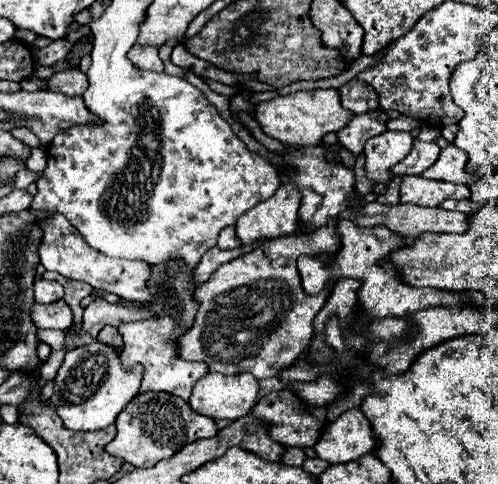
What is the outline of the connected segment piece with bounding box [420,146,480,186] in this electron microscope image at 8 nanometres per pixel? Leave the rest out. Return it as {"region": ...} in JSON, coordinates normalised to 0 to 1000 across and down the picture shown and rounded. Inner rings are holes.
{"region":[[[912,302],[892,306],[876,339],[863,343],[843,364],[859,372],[888,372],[888,376],[912,376],[912,380],[932,380],[932,384],[944,384],[960,376],[964,368],[960,355],[940,351],[940,322]]]}

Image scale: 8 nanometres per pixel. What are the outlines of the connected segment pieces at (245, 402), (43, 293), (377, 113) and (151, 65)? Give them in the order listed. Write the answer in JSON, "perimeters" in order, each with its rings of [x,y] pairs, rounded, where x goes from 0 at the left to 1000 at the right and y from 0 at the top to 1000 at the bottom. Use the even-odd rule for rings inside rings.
{"perimeters":[[[[418,769],[406,777],[386,806],[382,839],[418,864],[454,864],[454,868],[478,868],[502,851],[502,843],[514,835],[514,818],[522,806],[518,781],[510,781],[502,769],[478,769],[470,777],[450,777],[438,769]]],[[[80,574],[68,583],[68,603],[72,603],[72,624],[96,628],[96,624],[112,624],[129,612],[129,591],[116,583]]],[[[759,223],[759,227],[743,227],[731,236],[715,236],[695,264],[687,264],[679,273],[679,293],[699,306],[711,322],[719,322],[731,310],[731,298],[739,285],[759,281],[767,273],[775,273],[775,256],[779,256],[783,240],[775,236],[775,227]]],[[[265,99],[257,107],[257,124],[281,145],[329,149],[329,128],[321,124],[317,107],[309,107],[309,99]]]]}

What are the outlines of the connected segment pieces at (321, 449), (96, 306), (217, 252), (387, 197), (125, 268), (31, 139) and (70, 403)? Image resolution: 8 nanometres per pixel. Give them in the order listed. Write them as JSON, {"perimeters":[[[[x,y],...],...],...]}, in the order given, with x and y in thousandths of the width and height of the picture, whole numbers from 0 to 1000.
{"perimeters":[[[[707,843],[671,872],[651,876],[643,909],[631,917],[631,934],[663,959],[683,959],[747,934],[751,921],[755,909],[735,860],[719,843]]],[[[193,616],[189,624],[181,624],[173,632],[173,649],[169,649],[169,665],[165,665],[165,686],[161,690],[177,690],[181,698],[197,698],[197,686],[213,674],[237,674],[241,661],[281,661],[281,657],[301,657],[305,649],[293,640],[253,640],[249,632],[233,632],[213,624],[209,616]]],[[[438,508],[422,512],[422,517],[406,529],[406,537],[398,541],[398,550],[394,550],[390,587],[402,587],[406,579],[418,579],[422,566],[426,566],[442,545],[450,545],[450,541],[458,541],[458,537],[470,537],[470,533],[478,533],[478,529],[486,529],[490,521],[502,521],[502,517],[506,517],[506,512],[470,512],[470,517],[442,517]]],[[[793,364],[779,380],[775,401],[761,403],[757,415],[765,421],[791,426],[803,417],[801,384],[807,376],[809,364]]],[[[104,442],[92,455],[76,455],[76,463],[88,479],[84,500],[76,508],[76,525],[80,525],[80,541],[92,558],[112,558],[141,579],[177,583],[185,595],[229,603],[241,616],[253,616],[253,620],[265,620],[265,624],[293,628],[293,624],[305,620],[305,607],[293,595],[293,583],[297,583],[297,570],[301,570],[301,550],[293,541],[221,533],[221,529],[181,512],[173,504],[173,496],[165,496],[157,475],[145,463],[137,463],[137,455],[124,442]]],[[[28,264],[28,269],[24,269],[24,281],[36,285],[40,293],[48,293],[48,298],[60,302],[60,306],[72,306],[72,302],[80,298],[80,289],[76,289],[76,285],[68,281],[68,273],[56,269],[56,264]]],[[[185,707],[165,719],[149,719],[149,727],[133,727],[124,756],[108,781],[108,810],[100,818],[100,839],[112,843],[129,880],[141,888],[205,888],[229,876],[237,851],[265,826],[285,793],[289,756],[273,752],[261,764],[245,752],[249,719],[229,719],[221,711]]]]}

